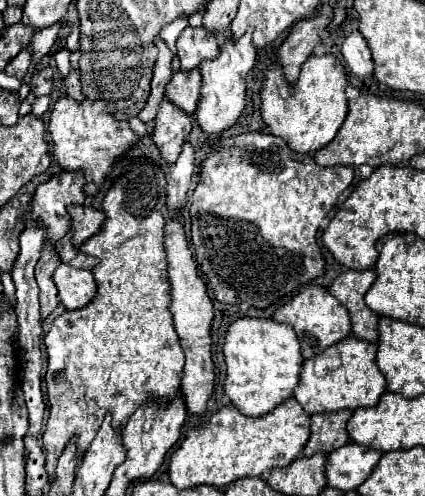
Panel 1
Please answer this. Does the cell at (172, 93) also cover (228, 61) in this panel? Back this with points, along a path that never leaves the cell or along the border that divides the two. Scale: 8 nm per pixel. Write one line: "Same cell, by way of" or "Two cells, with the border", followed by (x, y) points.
Two cells, with the border (192, 115), (192, 111), (196, 108), (196, 101), (199, 101), (200, 89), (202, 86), (202, 79), (200, 77), (199, 67)

